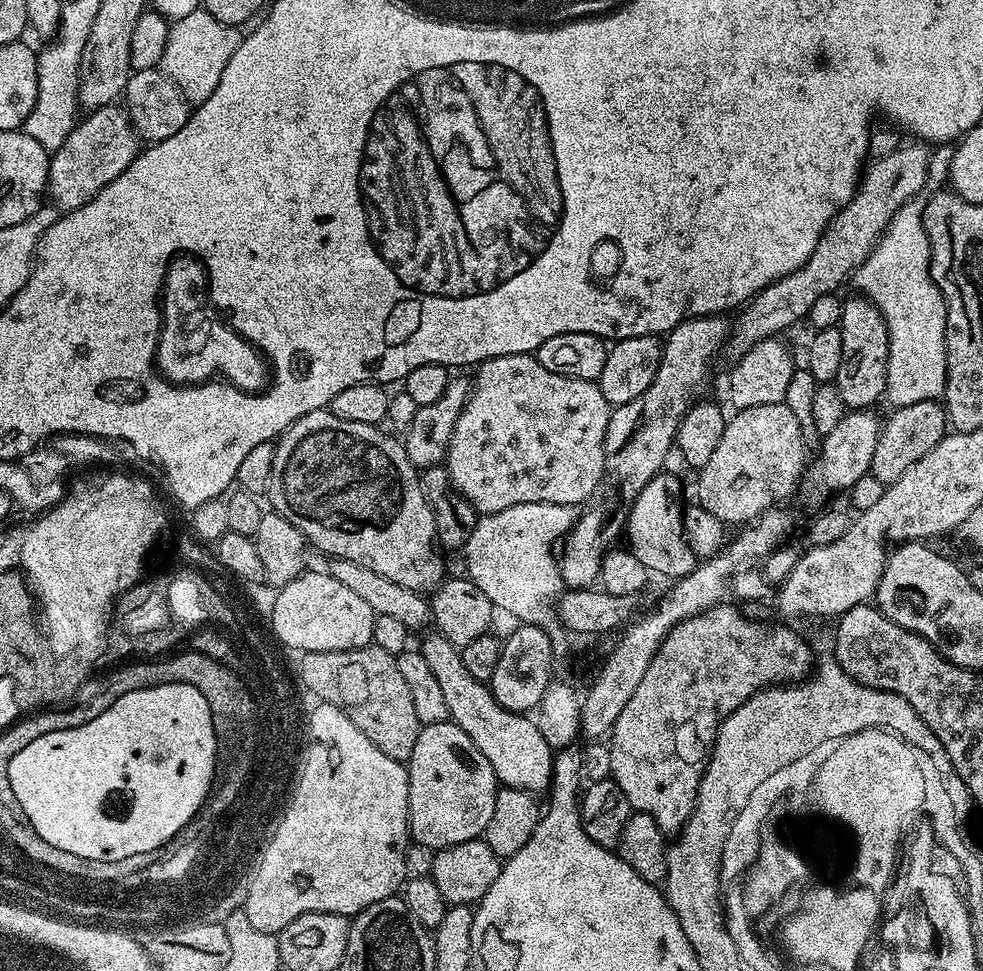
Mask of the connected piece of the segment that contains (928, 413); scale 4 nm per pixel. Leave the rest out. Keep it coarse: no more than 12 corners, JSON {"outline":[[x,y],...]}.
{"outline":[[943,403],[893,407],[870,474],[898,482],[950,428]]}

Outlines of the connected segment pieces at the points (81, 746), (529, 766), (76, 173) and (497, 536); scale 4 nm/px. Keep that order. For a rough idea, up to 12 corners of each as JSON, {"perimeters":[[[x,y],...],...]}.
{"perimeters":[[[120,704],[10,766],[44,840],[114,866],[212,772],[204,704]],[[439,632],[418,644],[451,723],[503,787],[547,793],[554,749]],[[91,109],[49,157],[51,203],[86,206],[142,144],[127,111]],[[526,502],[481,515],[462,549],[493,609],[550,634],[557,547],[578,512]]]}

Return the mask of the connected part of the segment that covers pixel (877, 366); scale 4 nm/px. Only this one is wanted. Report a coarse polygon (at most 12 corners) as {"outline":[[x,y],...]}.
{"outline":[[867,299],[843,301],[842,366],[848,410],[888,390],[888,327]]}

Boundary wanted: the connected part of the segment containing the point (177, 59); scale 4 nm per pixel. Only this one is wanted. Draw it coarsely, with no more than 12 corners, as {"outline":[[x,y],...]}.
{"outline":[[203,7],[171,21],[159,67],[199,106],[242,32]]}

